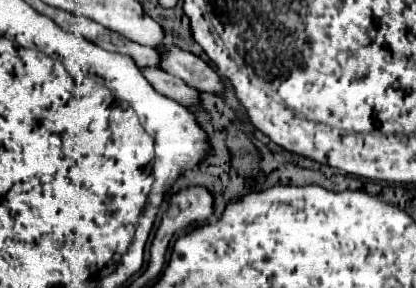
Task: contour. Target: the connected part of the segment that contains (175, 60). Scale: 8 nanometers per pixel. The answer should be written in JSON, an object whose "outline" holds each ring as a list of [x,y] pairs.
{"outline":[[[165,46],[159,52],[159,68],[171,76],[181,78],[195,90],[207,90],[211,94],[219,94],[223,90],[221,78],[215,70],[209,68],[201,58],[191,52],[185,52],[177,46]]]}

